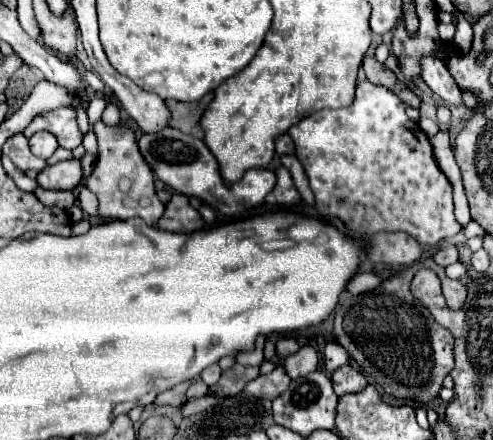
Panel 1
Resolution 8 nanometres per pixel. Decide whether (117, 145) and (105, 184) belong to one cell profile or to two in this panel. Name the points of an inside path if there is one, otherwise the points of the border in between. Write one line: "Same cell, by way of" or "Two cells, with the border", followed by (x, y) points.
Same cell, by way of (113, 165)

